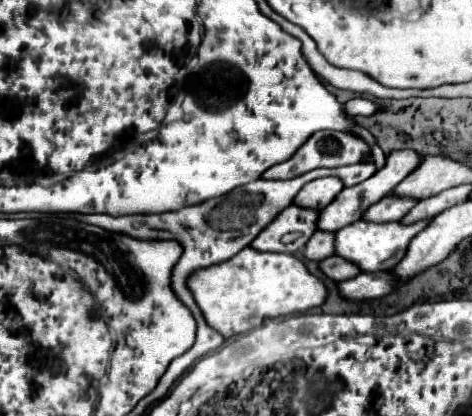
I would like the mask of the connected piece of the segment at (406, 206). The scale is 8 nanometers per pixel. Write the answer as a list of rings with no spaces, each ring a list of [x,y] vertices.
[[[389,194],[389,196],[385,196],[381,202],[373,204],[373,206],[363,214],[363,218],[371,220],[371,222],[393,222],[393,220],[401,220],[415,204],[417,204],[417,198]]]

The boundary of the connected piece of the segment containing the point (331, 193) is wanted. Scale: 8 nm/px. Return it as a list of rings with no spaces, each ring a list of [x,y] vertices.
[[[319,178],[309,182],[297,196],[295,204],[303,208],[325,208],[335,200],[335,196],[343,190],[343,182],[339,178]]]

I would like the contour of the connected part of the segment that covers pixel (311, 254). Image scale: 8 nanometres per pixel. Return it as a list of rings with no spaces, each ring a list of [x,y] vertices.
[[[319,230],[311,236],[311,240],[305,246],[305,256],[309,260],[321,262],[321,260],[325,260],[327,256],[333,256],[333,254],[335,254],[335,234],[333,232]]]

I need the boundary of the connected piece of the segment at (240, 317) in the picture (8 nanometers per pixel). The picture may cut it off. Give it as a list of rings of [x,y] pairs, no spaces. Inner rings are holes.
[[[251,246],[225,264],[215,264],[195,272],[189,278],[189,288],[207,324],[223,334],[223,338],[249,332],[265,318],[301,314],[327,300],[325,282],[313,276],[299,258],[291,254],[267,254]]]

